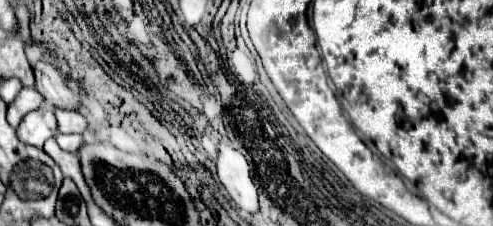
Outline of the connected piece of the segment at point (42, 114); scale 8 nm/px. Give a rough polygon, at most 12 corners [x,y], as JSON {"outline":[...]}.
{"outline":[[50,109],[26,113],[16,133],[22,143],[42,147],[56,135]]}

